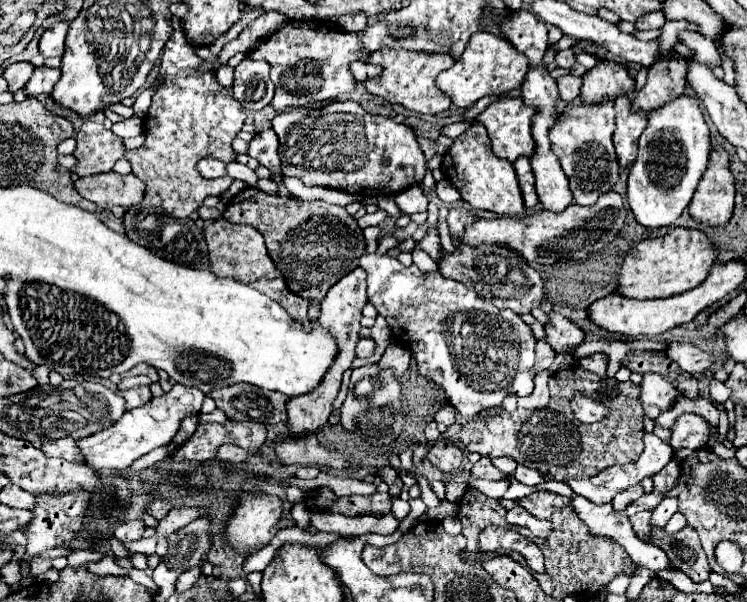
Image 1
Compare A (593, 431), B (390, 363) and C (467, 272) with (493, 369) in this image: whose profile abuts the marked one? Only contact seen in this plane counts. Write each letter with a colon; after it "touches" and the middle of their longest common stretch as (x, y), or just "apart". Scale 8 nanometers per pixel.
A: touches (471, 418)
B: touches (407, 346)
C: touches (477, 293)

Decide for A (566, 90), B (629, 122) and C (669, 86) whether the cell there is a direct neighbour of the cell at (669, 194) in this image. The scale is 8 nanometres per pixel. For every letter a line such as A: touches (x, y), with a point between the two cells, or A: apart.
A: apart
B: touches (638, 140)
C: touches (665, 103)

